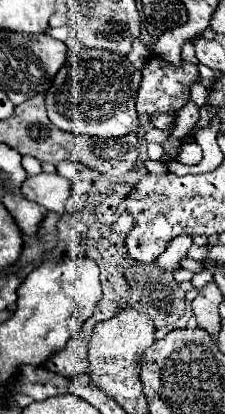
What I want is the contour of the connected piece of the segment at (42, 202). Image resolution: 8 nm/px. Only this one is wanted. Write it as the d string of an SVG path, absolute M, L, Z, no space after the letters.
M41 172L35 176L27 176L21 184L21 192L45 210L65 212L65 200L69 198L69 182L57 172Z

